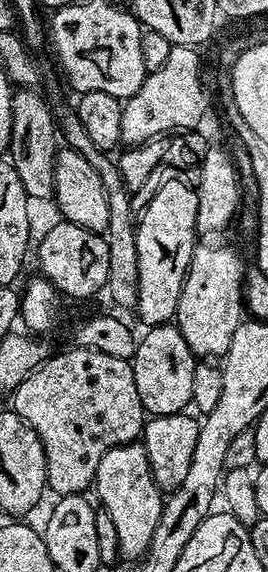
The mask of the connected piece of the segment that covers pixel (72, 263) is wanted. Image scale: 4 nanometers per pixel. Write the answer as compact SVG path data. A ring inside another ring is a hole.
M57 221L40 243L37 257L42 276L62 296L83 299L108 284L109 251L106 238L70 221Z

